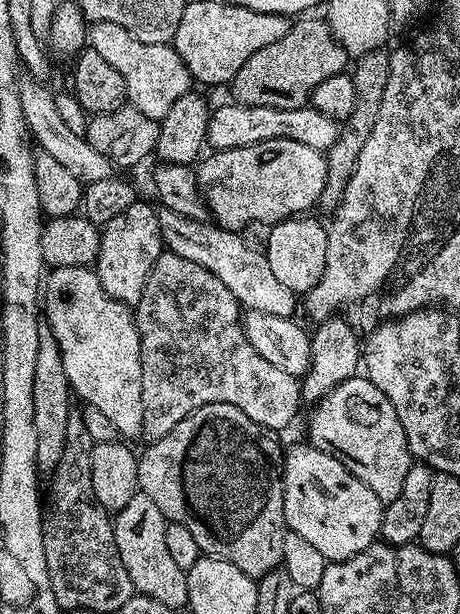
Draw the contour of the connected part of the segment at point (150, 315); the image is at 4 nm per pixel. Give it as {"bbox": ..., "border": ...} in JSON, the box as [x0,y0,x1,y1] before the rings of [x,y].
{"bbox":[136,250,304,441],"border":[[[163,250],[156,265],[152,265],[152,273],[136,305],[136,318],[142,342],[143,440],[153,441],[164,437],[196,409],[217,403],[236,405],[244,417],[256,421],[256,425],[267,432],[282,431],[297,417],[298,406],[304,403],[299,376],[276,369],[272,361],[266,361],[252,347],[240,322],[238,300],[223,281],[208,269],[170,250]]]}

